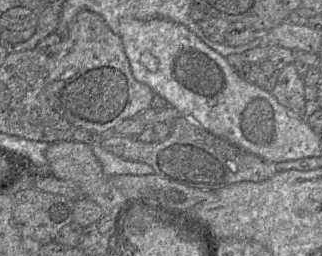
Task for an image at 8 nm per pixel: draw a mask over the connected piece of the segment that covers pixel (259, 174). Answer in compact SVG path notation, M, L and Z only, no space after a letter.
M178 115L172 122L172 132L162 141L144 143L138 140L137 136L117 135L111 132L109 135L102 137L101 146L125 160L143 162L150 165L154 170L154 174L165 179L203 191L217 191L228 185L242 181L261 182L271 178L278 172L276 163L267 161L213 135L205 130L196 119L190 121L183 115Z

